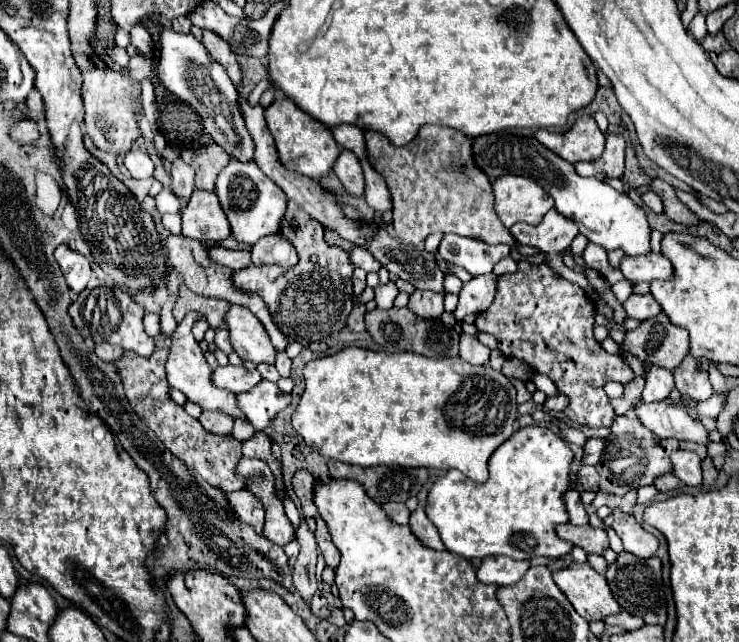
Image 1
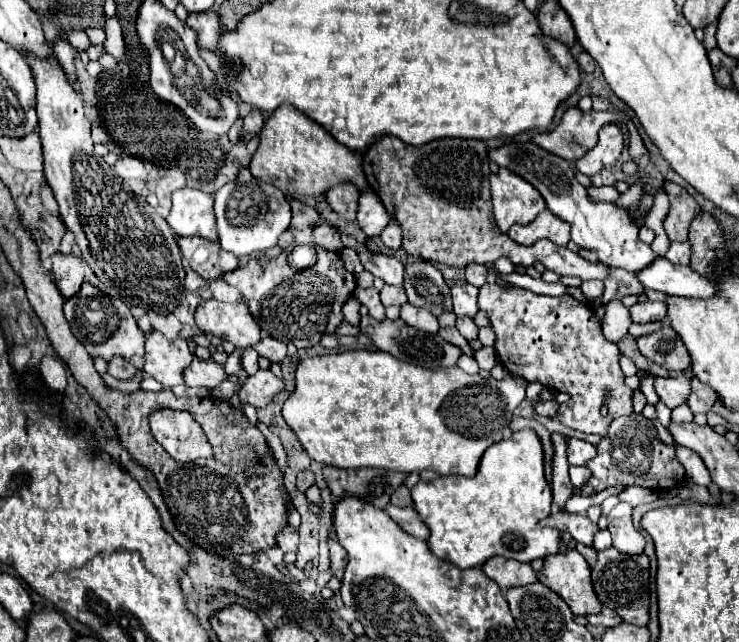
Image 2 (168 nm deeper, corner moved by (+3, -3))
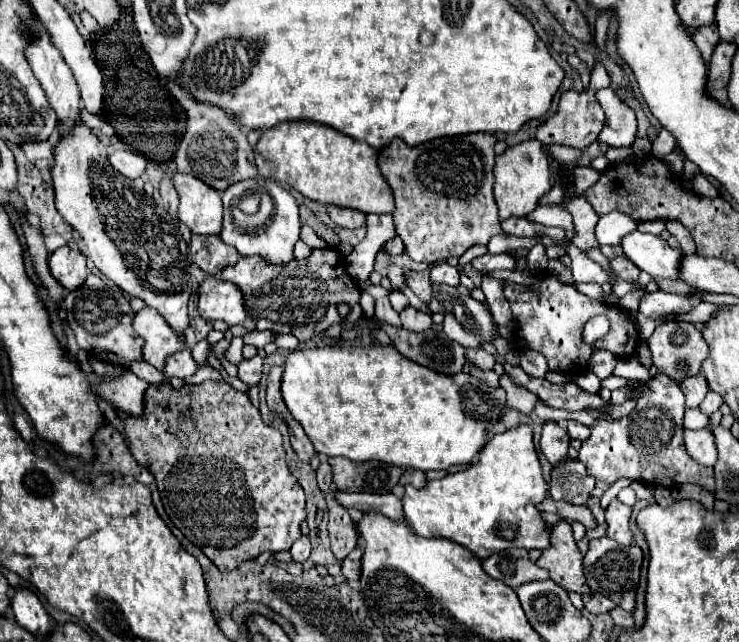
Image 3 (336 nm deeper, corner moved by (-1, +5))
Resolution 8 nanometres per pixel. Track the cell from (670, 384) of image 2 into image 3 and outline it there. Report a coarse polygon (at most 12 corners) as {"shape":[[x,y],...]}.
{"shape":[[699,374],[685,378],[681,390],[687,408],[697,408],[709,392],[709,384]]}

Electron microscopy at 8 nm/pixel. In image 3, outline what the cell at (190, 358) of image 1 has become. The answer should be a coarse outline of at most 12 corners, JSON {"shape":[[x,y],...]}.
{"shape":[[149,306],[135,312],[133,330],[143,360],[161,370],[185,342]]}

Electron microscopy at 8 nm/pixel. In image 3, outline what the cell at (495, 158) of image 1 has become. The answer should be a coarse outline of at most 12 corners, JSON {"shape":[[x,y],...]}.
{"shape":[[631,232],[625,256],[653,278],[677,280],[681,248],[661,236]]}

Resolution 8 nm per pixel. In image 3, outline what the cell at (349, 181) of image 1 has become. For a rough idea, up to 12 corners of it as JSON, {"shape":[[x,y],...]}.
{"shape":[[329,206],[327,214],[341,228],[361,228],[365,214]]}

